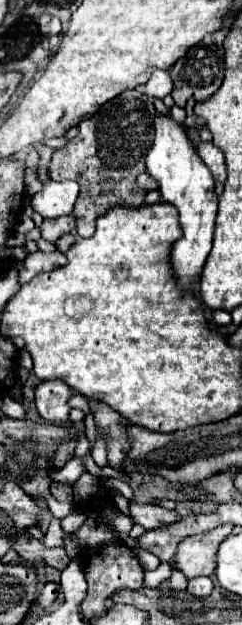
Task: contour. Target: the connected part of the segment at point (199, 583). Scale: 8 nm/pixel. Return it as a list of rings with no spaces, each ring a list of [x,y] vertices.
[[[194,577],[188,581],[188,593],[192,593],[194,597],[208,597],[214,589],[214,581],[210,577]]]

